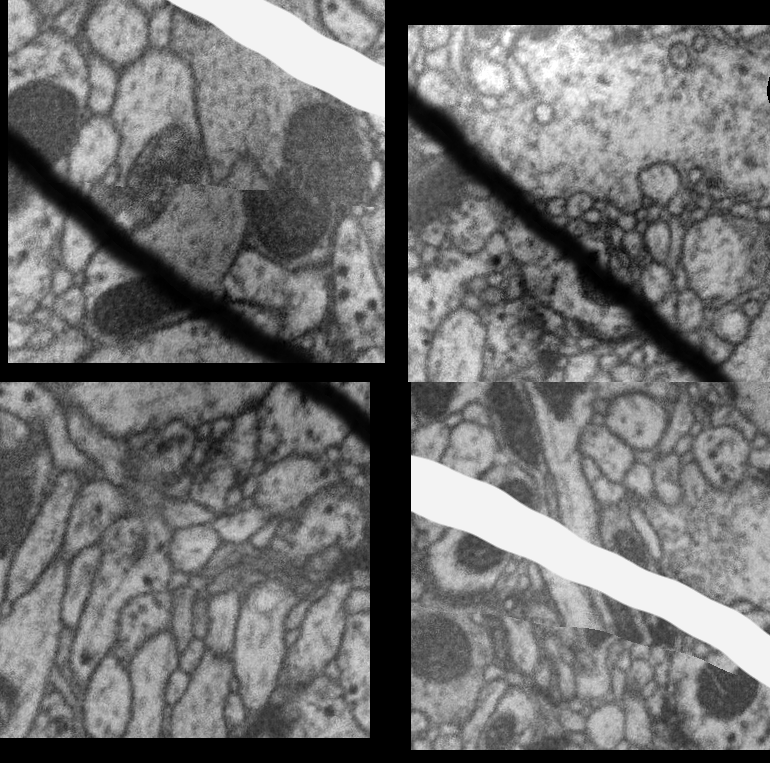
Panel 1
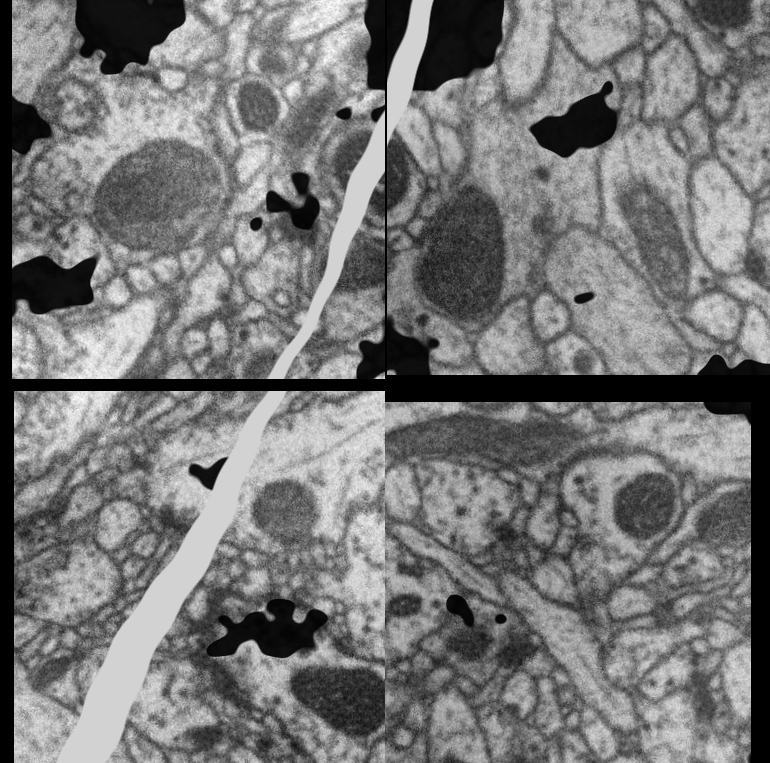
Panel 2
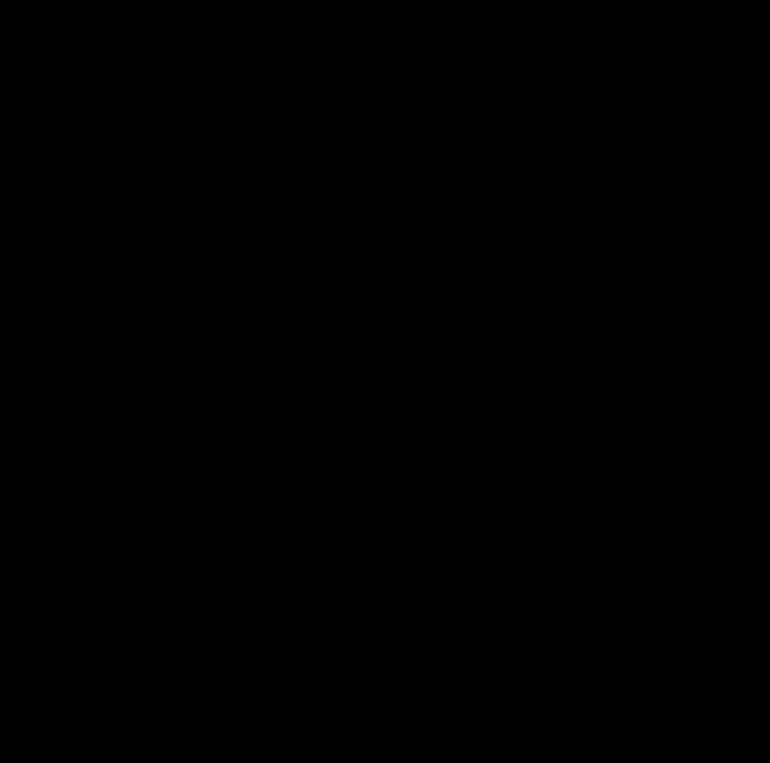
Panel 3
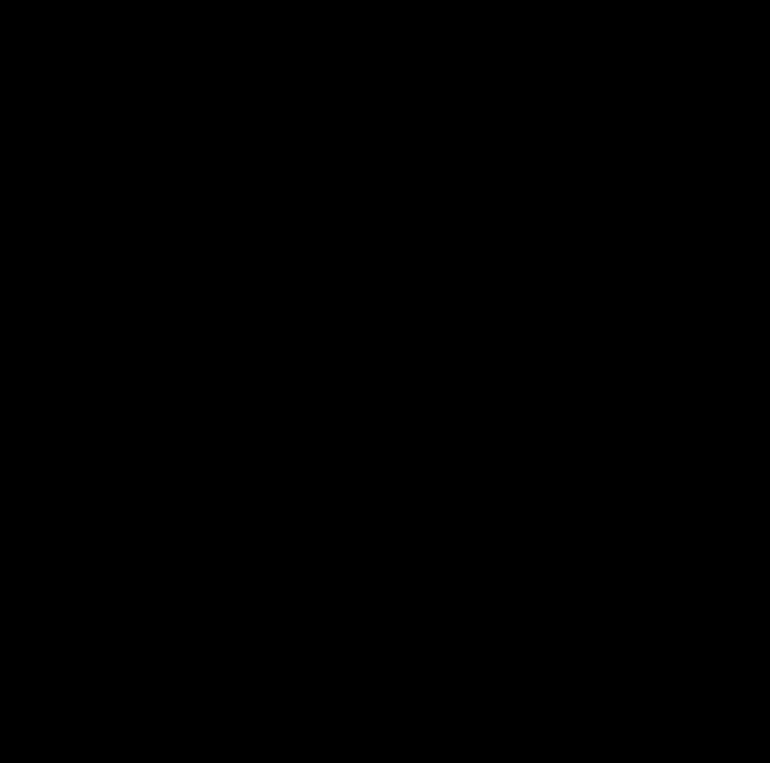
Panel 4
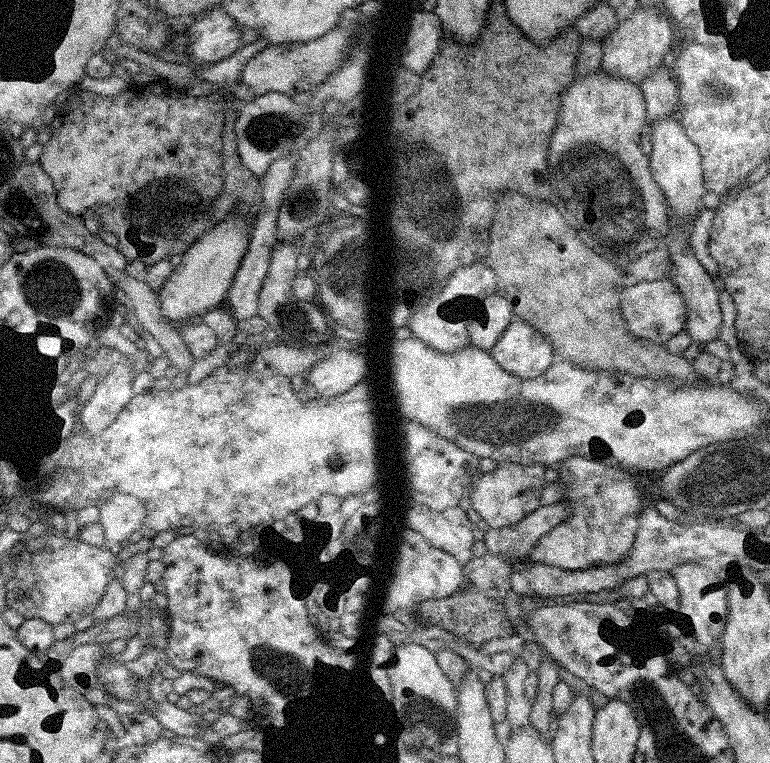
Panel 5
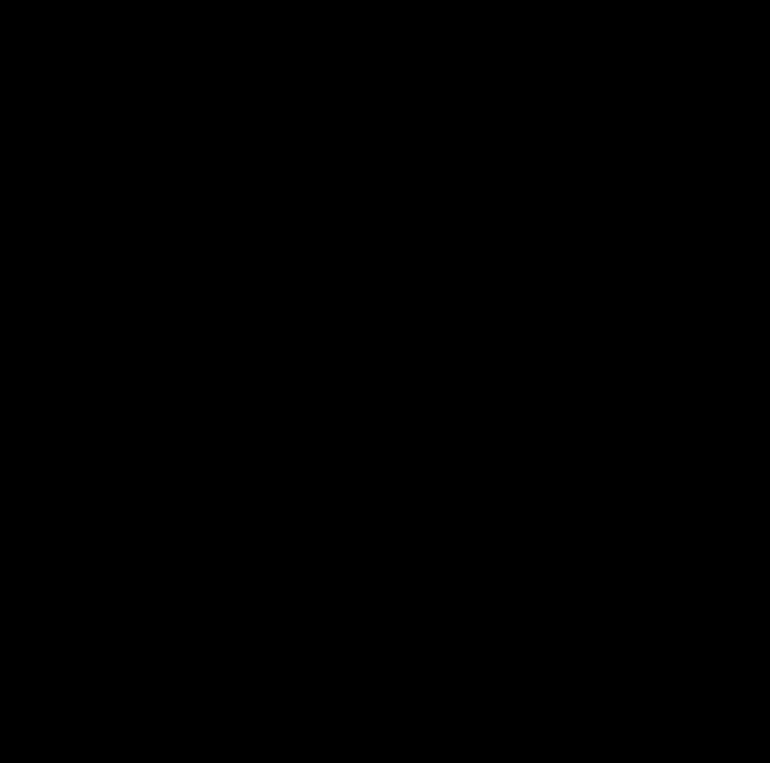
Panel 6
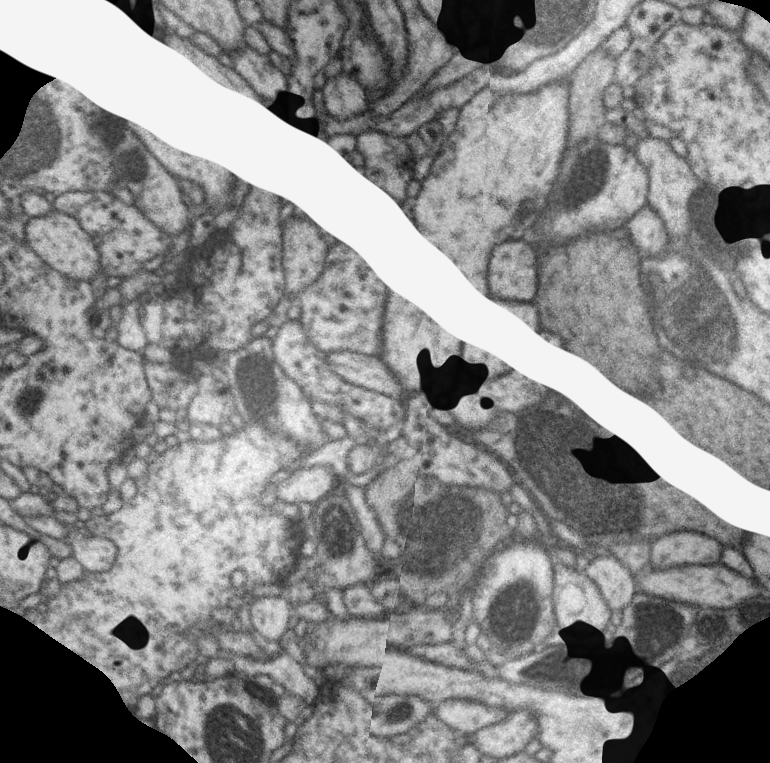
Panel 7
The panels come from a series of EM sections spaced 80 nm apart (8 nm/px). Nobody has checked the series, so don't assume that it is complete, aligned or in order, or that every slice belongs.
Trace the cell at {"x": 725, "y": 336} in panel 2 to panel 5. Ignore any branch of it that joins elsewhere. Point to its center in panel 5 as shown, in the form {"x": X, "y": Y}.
{"x": 654, "y": 310}

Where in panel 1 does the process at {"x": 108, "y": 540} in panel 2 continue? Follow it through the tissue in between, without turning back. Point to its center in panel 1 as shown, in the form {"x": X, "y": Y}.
{"x": 658, "y": 182}

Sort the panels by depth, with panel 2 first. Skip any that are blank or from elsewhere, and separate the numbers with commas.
2, 5, 7, 1

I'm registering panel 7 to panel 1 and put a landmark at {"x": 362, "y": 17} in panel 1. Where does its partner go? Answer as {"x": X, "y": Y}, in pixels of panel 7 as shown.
{"x": 673, "y": 571}

